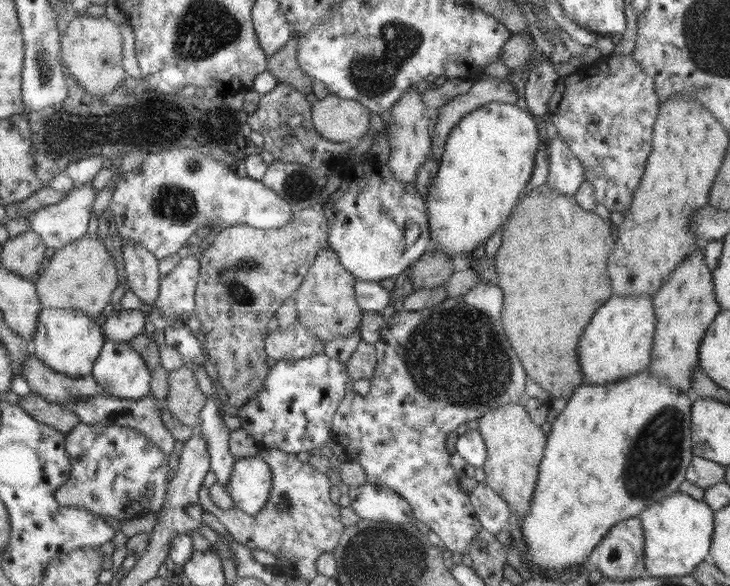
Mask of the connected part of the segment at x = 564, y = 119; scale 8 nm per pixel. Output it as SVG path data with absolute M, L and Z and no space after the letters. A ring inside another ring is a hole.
M632 54L630 56L600 56L600 59L592 65L585 65L578 71L571 73L570 75L562 76L561 80L556 84L556 88L550 100L546 103L547 114L544 117L545 120L550 121L556 125L558 136L563 138L563 141L569 146L570 151L580 164L584 165L585 168L585 180L588 181L595 190L595 199L602 206L606 206L608 210L616 210L616 212L623 213L628 210L630 206L635 188L640 185L640 179L644 174L646 162L648 162L648 156L652 152L652 141L653 141L653 128L659 111L661 102L656 95L656 83L652 76L648 76L634 61Z

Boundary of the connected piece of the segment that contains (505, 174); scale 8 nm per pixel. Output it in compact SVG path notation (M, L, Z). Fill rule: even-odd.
M488 102L465 114L456 123L446 139L439 170L424 200L431 238L430 249L443 252L452 259L462 257L463 252L472 252L503 228L518 199L527 190L541 137L541 123L522 104Z

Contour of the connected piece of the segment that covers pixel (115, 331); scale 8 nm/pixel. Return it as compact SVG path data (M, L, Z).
M124 310L108 316L103 335L105 340L128 342L131 338L144 333L144 318L146 314L139 310Z

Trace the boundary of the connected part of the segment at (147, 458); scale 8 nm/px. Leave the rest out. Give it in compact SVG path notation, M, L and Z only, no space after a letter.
M76 423L65 436L68 480L54 493L56 503L130 522L149 512L159 514L166 501L168 456L129 426Z

